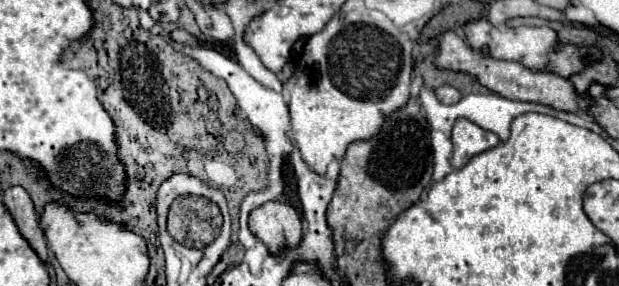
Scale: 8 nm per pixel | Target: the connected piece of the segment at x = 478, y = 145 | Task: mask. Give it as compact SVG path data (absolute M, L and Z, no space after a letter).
M458 119L452 129L454 151L452 151L450 163L454 169L460 169L474 155L484 153L484 151L496 147L498 143L500 143L500 139L492 131L484 131L482 127L478 127L476 123L472 123L468 119Z

